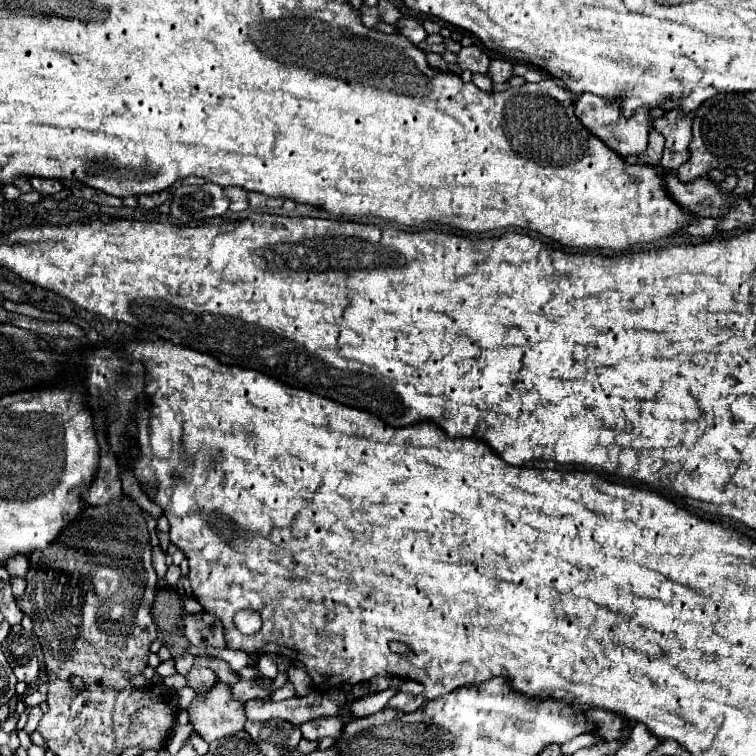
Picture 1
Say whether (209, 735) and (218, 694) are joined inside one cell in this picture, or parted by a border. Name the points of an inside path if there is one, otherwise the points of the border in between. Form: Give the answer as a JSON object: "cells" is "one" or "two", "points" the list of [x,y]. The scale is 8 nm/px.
{"cells":"one","points":[[209,729],[213,715]]}

